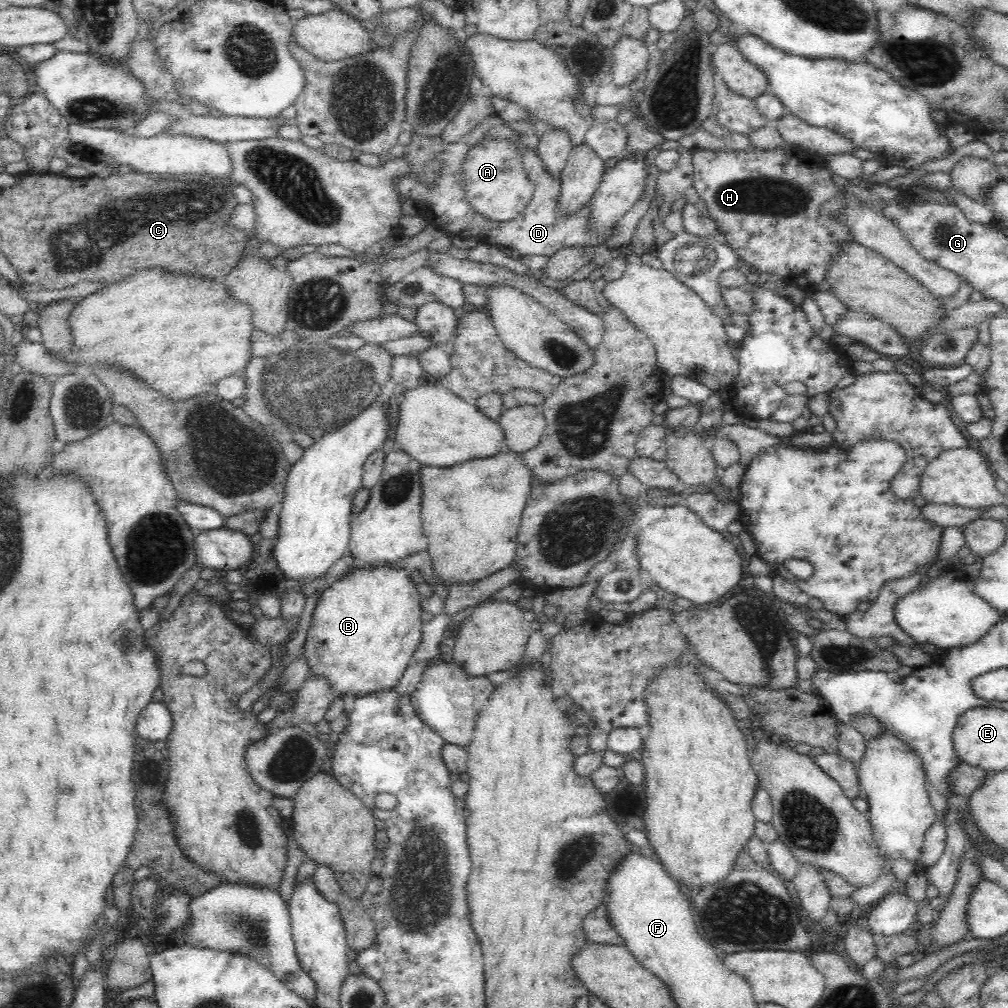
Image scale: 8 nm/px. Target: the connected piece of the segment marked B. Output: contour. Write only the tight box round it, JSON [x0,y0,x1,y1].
[304,568,423,696]

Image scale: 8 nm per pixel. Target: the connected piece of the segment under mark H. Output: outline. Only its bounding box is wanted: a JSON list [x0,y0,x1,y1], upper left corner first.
[691,142,854,291]

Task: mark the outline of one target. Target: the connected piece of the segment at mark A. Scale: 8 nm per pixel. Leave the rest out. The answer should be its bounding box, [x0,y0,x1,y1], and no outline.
[462,134,540,220]

